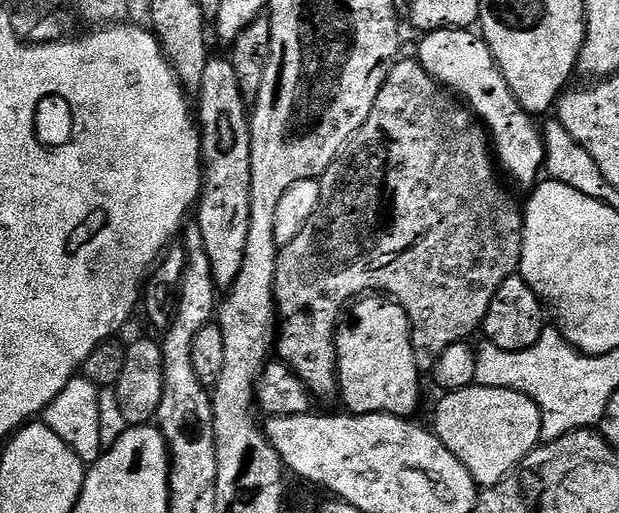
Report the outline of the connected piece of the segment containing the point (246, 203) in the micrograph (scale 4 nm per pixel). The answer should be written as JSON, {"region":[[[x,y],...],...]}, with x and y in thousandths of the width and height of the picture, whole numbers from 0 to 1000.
{"region":[[[336,113],[331,127],[331,150],[321,172],[321,216],[318,209],[318,246],[325,257],[325,318],[331,327],[325,359],[325,394],[320,398],[321,427],[318,441],[331,470],[338,509],[344,524],[347,558],[372,563],[389,532],[396,509],[396,478],[402,470],[402,431],[405,429],[405,234],[402,201],[389,181],[383,142],[372,113]]]}

